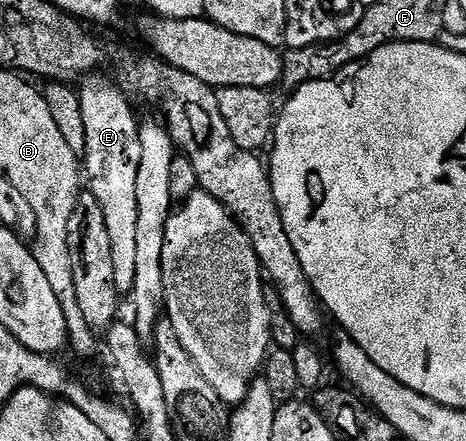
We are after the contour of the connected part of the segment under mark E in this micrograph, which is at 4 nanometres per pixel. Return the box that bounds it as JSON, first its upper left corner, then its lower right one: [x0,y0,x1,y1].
[78,77,141,296]

